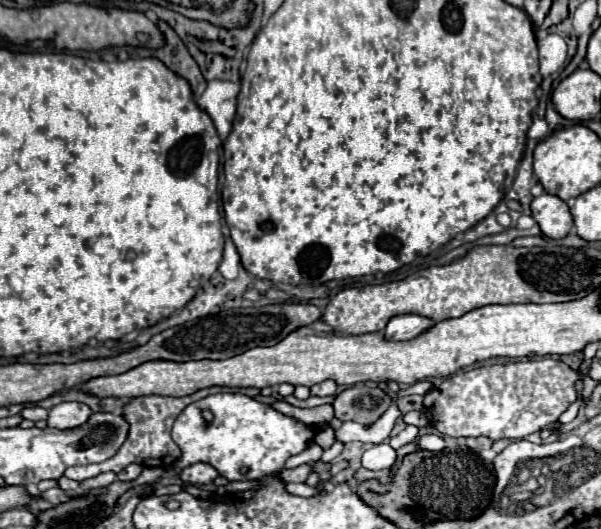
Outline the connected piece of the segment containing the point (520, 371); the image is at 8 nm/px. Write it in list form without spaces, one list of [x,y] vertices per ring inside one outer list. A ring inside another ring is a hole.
[[[554,358],[480,366],[452,374],[440,386],[432,388],[424,396],[422,410],[430,418],[430,424],[446,436],[518,440],[552,426],[560,418],[576,400],[576,380],[578,372]]]

